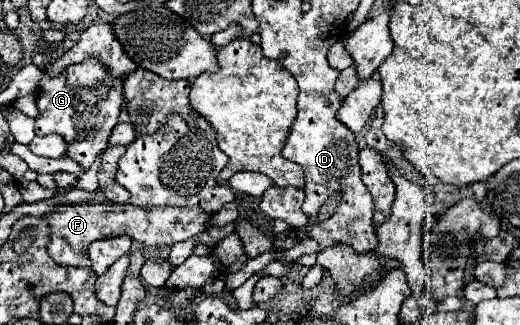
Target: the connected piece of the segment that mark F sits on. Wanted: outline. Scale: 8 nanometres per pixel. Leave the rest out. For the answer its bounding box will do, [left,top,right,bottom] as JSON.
[46,203,212,267]

